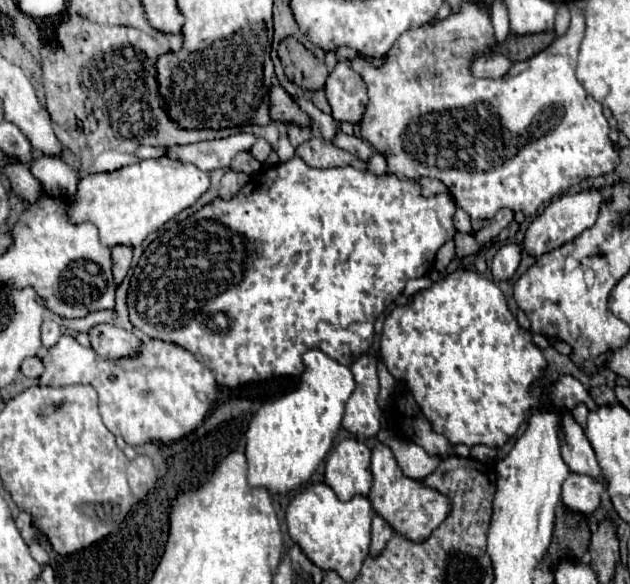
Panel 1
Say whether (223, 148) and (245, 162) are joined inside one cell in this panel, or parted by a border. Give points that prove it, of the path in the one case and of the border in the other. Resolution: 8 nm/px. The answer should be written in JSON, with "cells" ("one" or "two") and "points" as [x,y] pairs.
{"cells":"two","points":[[230,168],[231,161],[233,160],[233,157],[237,155],[237,153],[243,151],[250,151]]}

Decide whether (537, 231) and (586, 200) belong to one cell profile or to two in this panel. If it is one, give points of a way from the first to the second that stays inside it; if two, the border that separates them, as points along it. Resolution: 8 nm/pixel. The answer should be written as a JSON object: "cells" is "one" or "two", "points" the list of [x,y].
{"cells":"one","points":[[558,206]]}

